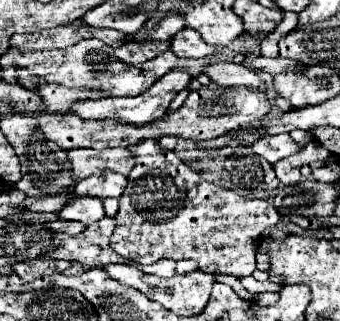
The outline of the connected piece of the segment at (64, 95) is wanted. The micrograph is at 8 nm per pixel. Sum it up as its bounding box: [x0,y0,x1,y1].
[37,86,105,114]

